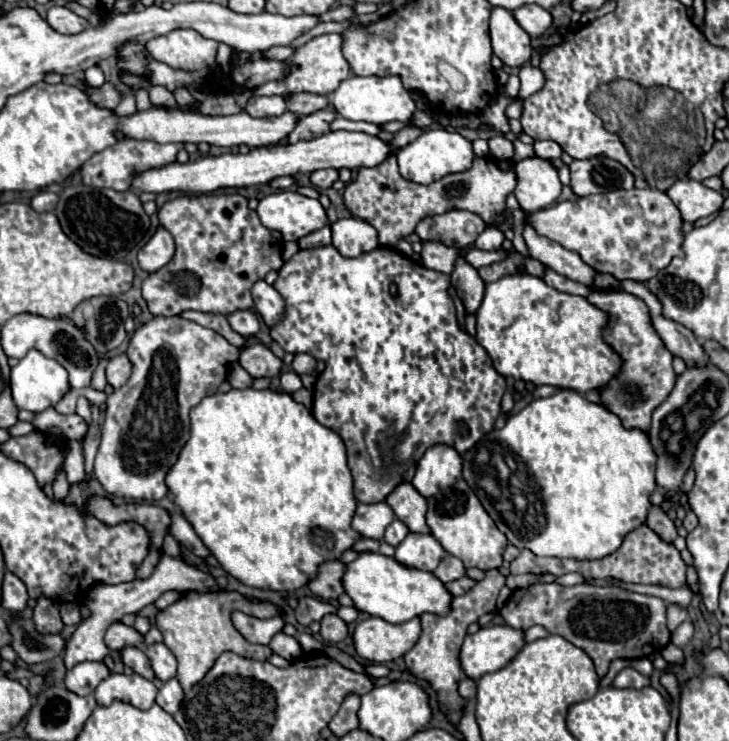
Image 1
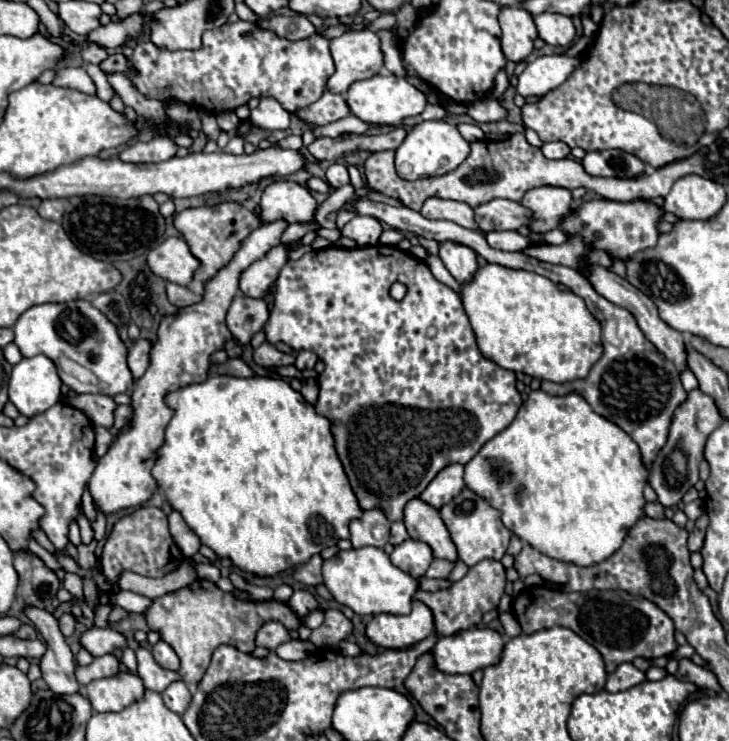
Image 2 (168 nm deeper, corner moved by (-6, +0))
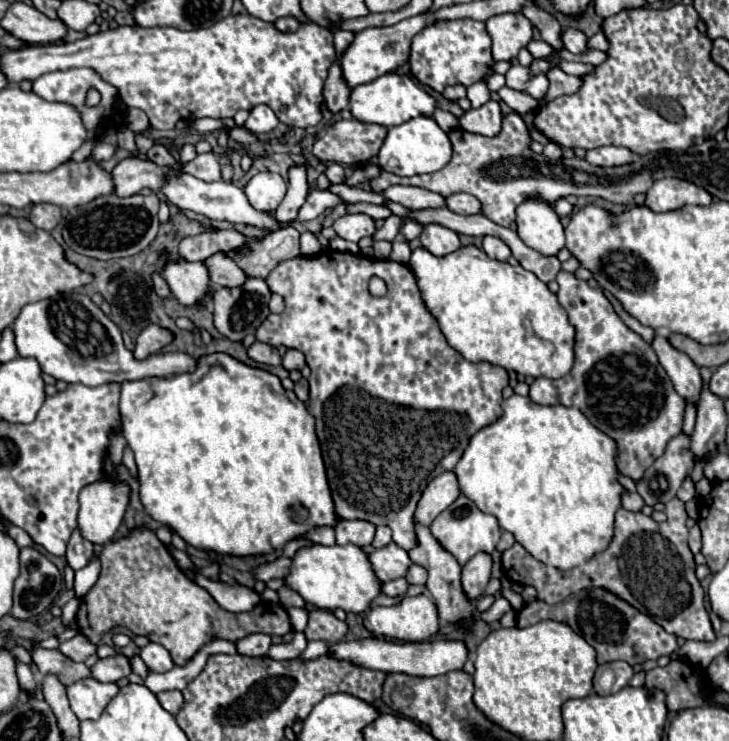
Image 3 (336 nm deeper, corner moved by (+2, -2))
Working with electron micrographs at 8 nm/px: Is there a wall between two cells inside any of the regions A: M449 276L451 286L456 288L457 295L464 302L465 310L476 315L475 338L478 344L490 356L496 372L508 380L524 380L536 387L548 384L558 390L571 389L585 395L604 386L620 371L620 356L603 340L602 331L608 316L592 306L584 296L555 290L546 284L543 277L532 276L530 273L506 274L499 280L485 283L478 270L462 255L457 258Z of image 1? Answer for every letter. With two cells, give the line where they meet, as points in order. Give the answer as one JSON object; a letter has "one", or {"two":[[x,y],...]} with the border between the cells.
{"A":{"two":[[485,283],[483,285],[483,296],[475,313]]}}

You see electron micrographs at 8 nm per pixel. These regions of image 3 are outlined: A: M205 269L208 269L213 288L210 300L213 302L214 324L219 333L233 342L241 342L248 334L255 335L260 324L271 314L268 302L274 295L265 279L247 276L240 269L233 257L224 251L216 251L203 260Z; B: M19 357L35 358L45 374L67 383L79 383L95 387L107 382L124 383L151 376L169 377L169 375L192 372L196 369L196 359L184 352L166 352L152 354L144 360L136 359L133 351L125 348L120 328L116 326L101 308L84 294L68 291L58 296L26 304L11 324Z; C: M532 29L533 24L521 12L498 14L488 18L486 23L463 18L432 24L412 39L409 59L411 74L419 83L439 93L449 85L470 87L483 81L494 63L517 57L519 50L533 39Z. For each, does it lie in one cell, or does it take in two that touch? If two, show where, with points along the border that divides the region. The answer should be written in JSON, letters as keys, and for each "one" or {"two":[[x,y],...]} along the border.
{"A":{"two":[[246,274],[239,285],[214,288]]},"B":"one","C":{"two":[[485,23],[485,31],[491,39],[491,59],[494,62]]}}

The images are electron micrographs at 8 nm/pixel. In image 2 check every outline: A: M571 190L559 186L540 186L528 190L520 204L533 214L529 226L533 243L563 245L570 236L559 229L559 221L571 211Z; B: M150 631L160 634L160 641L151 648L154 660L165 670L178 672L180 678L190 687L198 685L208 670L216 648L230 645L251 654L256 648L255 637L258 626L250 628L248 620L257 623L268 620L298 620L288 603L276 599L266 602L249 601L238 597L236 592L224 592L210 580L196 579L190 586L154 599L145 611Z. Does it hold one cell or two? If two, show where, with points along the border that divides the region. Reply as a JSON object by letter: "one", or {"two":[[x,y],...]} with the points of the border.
{"A":{"two":[[558,228],[555,227],[544,232],[530,230]]},"B":{"two":[[161,639],[173,650],[179,659],[177,671]]}}

